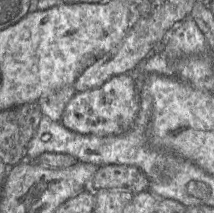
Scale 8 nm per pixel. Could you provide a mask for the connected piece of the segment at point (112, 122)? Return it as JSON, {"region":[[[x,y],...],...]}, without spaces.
{"region":[[[133,73],[120,74],[100,87],[77,92],[65,107],[60,122],[67,129],[84,135],[119,135],[130,129],[139,109],[138,78]]]}

